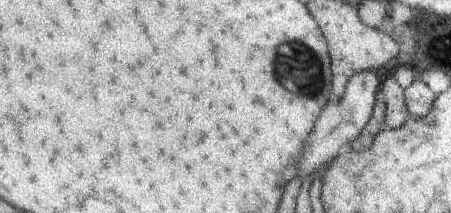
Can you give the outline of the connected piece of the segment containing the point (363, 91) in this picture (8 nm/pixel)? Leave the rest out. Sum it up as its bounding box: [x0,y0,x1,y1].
[299,70,382,178]

